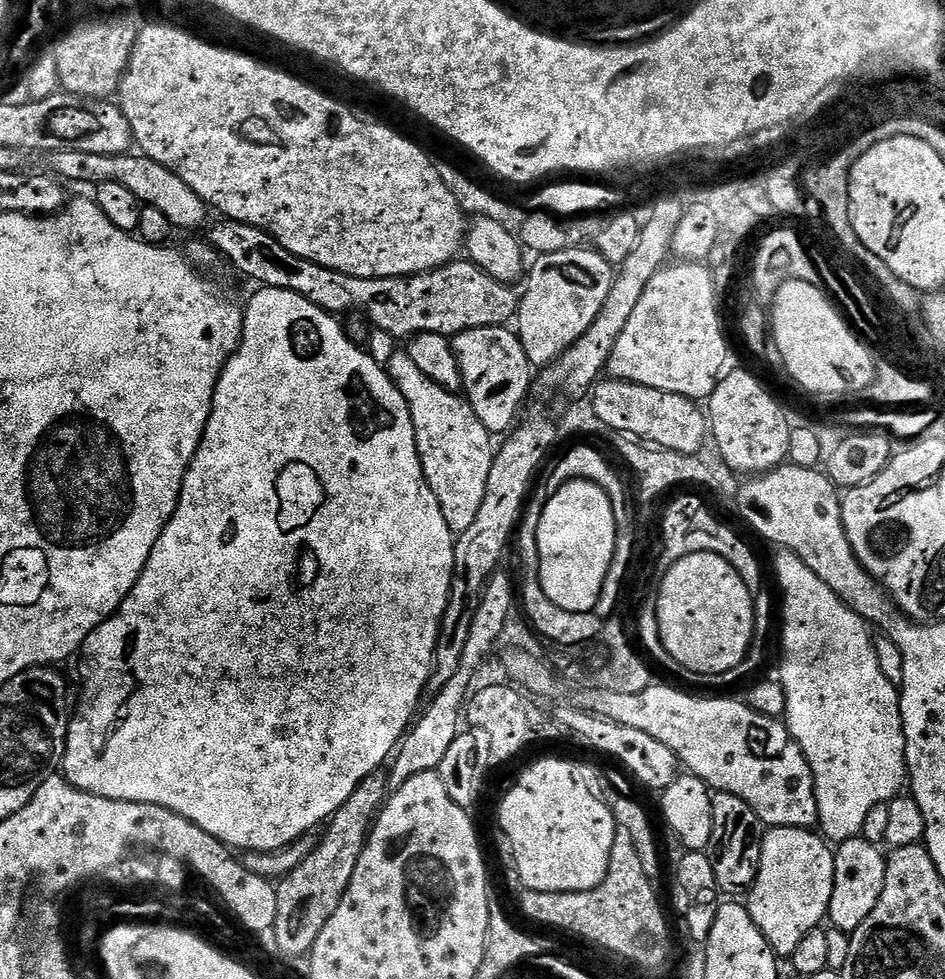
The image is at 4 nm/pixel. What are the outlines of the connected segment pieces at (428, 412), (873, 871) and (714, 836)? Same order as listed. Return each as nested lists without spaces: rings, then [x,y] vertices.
[[[400,350],[386,360],[388,376],[398,386],[402,398],[410,406],[410,414],[416,431],[418,454],[422,462],[422,470],[426,474],[426,482],[430,490],[434,490],[434,498],[438,498],[438,506],[442,506],[442,518],[446,518],[446,526],[450,526],[453,534],[464,532],[478,515],[482,507],[482,498],[486,498],[486,478],[490,478],[490,466],[494,455],[493,433],[486,430],[484,423],[474,414],[474,410],[463,395],[446,390],[438,386],[422,370],[418,370],[414,358],[408,356],[407,351]]]
[[[863,838],[848,840],[835,849],[834,894],[827,915],[831,927],[851,934],[866,922],[866,918],[870,918],[870,914],[874,914],[874,906],[878,906],[878,898],[882,898],[886,886],[888,862],[885,853],[880,851],[877,845]]]
[[[712,792],[712,817],[714,826],[710,834],[706,853],[710,865],[714,868],[714,878],[721,893],[741,892],[747,893],[756,881],[758,866],[762,858],[762,842],[766,831],[761,824],[758,814],[746,806],[738,794],[725,792]]]

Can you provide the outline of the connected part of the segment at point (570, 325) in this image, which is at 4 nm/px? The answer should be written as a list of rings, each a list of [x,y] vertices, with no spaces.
[[[569,246],[557,252],[545,252],[531,261],[526,283],[520,296],[520,307],[514,317],[514,328],[526,350],[533,369],[543,370],[557,360],[598,318],[612,289],[613,265],[591,247]]]

